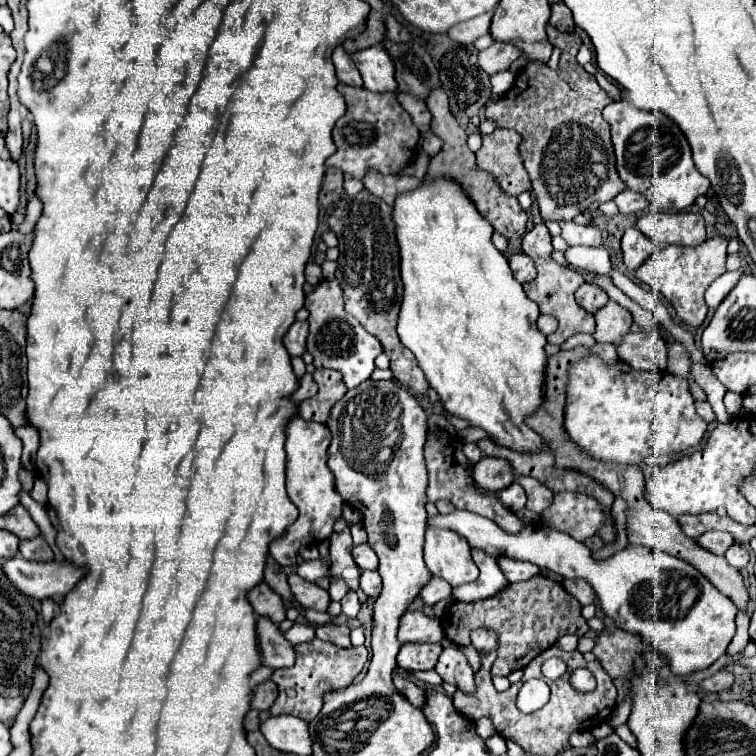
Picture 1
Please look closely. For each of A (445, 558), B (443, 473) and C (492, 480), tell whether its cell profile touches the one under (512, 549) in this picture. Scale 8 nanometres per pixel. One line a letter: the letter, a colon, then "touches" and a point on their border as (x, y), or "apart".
A: touches (453, 532)
B: touches (491, 520)
C: apart

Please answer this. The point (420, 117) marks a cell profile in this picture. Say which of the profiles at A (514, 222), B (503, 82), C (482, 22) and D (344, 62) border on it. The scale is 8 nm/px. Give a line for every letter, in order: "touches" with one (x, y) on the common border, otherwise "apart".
A: touches (429, 112)
B: apart
C: apart
D: apart

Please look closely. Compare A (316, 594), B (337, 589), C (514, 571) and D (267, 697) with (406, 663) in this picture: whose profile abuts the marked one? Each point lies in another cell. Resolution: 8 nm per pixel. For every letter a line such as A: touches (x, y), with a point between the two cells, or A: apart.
A: apart
B: apart
C: apart
D: apart

